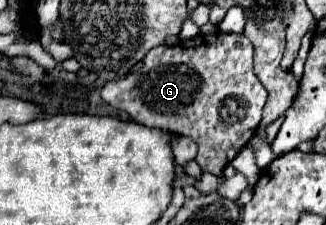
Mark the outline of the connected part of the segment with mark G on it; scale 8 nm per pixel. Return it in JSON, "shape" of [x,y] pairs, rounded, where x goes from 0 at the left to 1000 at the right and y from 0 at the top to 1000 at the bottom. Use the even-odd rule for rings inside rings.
{"shape":[[[678,138],[653,156],[604,156],[555,191],[561,209],[494,200],[469,218],[469,236],[451,236],[426,316],[396,324],[377,351],[322,369],[310,431],[322,458],[383,493],[414,538],[433,538],[457,564],[525,573],[549,600],[586,609],[610,644],[598,716],[617,733],[617,751],[684,787],[690,733],[702,733],[733,689],[733,671],[782,609],[801,547],[801,493],[819,449],[819,396],[776,324],[776,191],[745,147],[696,156]]]}

